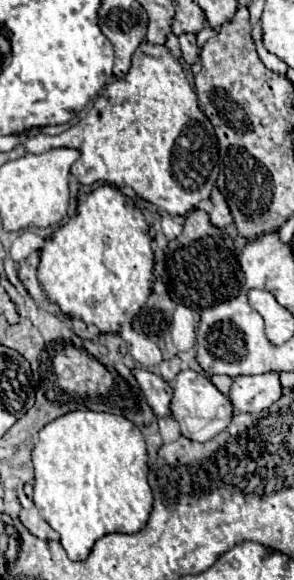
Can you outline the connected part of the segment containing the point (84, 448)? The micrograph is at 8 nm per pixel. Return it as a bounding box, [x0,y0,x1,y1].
[34,410,152,560]

